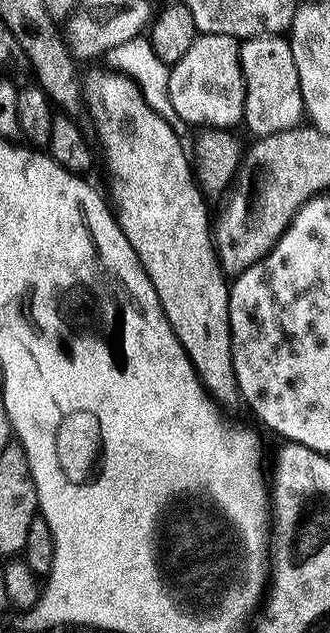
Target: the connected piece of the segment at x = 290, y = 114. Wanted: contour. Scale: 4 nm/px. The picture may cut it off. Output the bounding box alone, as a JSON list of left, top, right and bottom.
[241,34,306,138]

